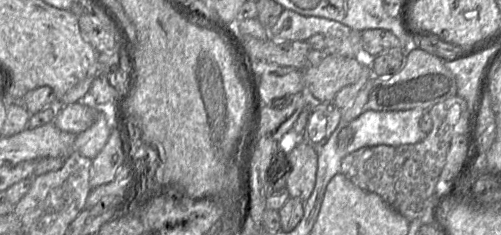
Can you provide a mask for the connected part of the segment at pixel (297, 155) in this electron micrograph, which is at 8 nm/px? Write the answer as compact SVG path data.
M301 142L286 155L286 162L287 168L290 168L286 184L290 197L305 202L316 183L317 151L306 142Z

